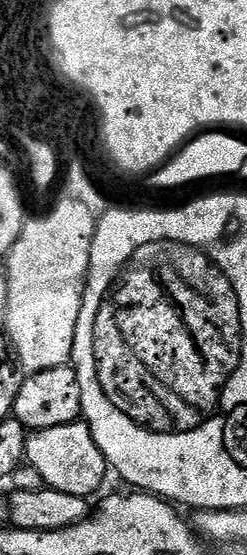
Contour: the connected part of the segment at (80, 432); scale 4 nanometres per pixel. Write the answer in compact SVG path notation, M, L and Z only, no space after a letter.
M82 419L65 426L32 431L27 437L25 460L37 470L38 474L41 474L46 487L57 490L61 494L91 498L91 495L102 486L107 472L109 476L109 465L105 454L101 454L97 442L93 442L93 434Z

